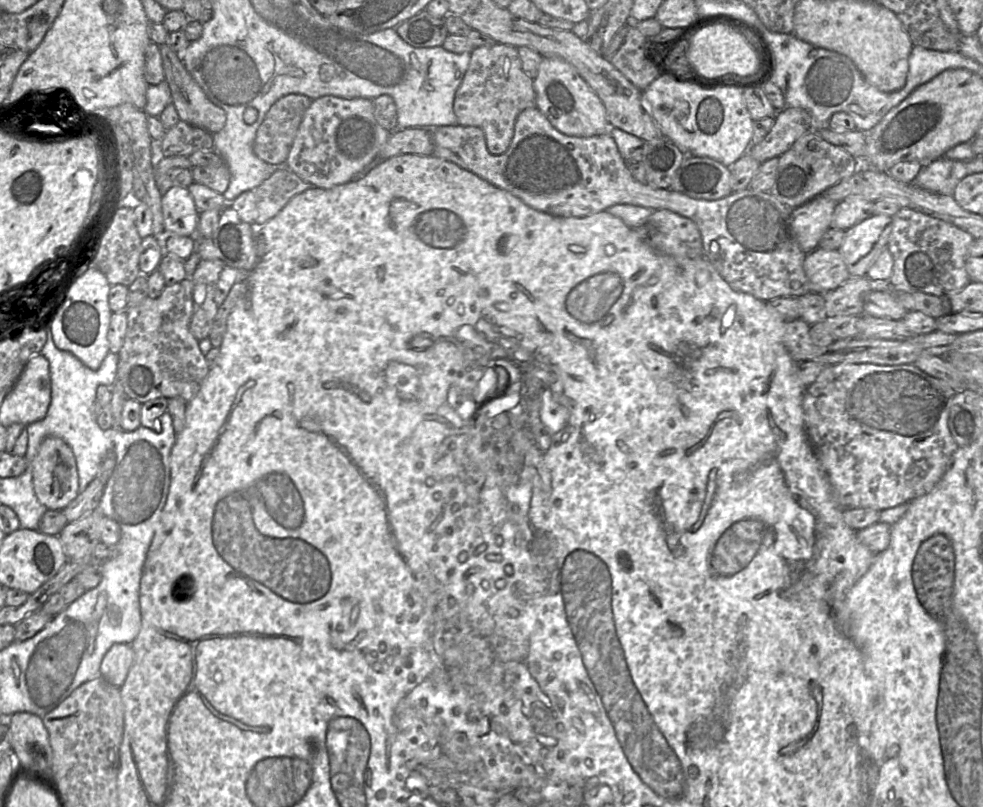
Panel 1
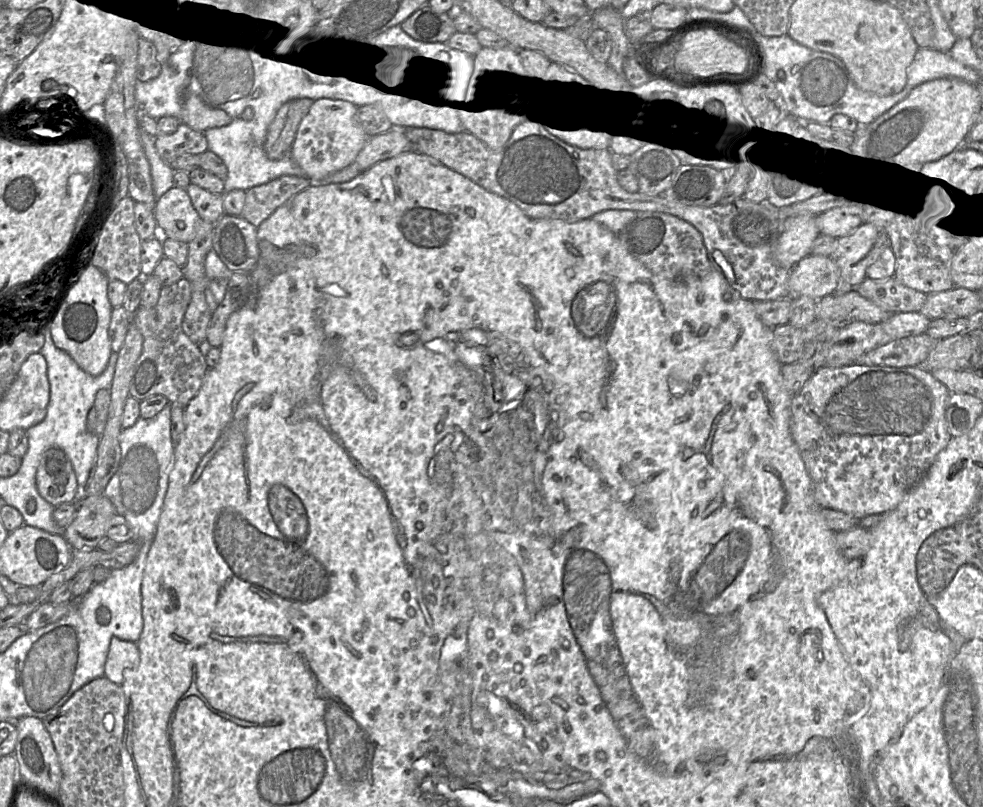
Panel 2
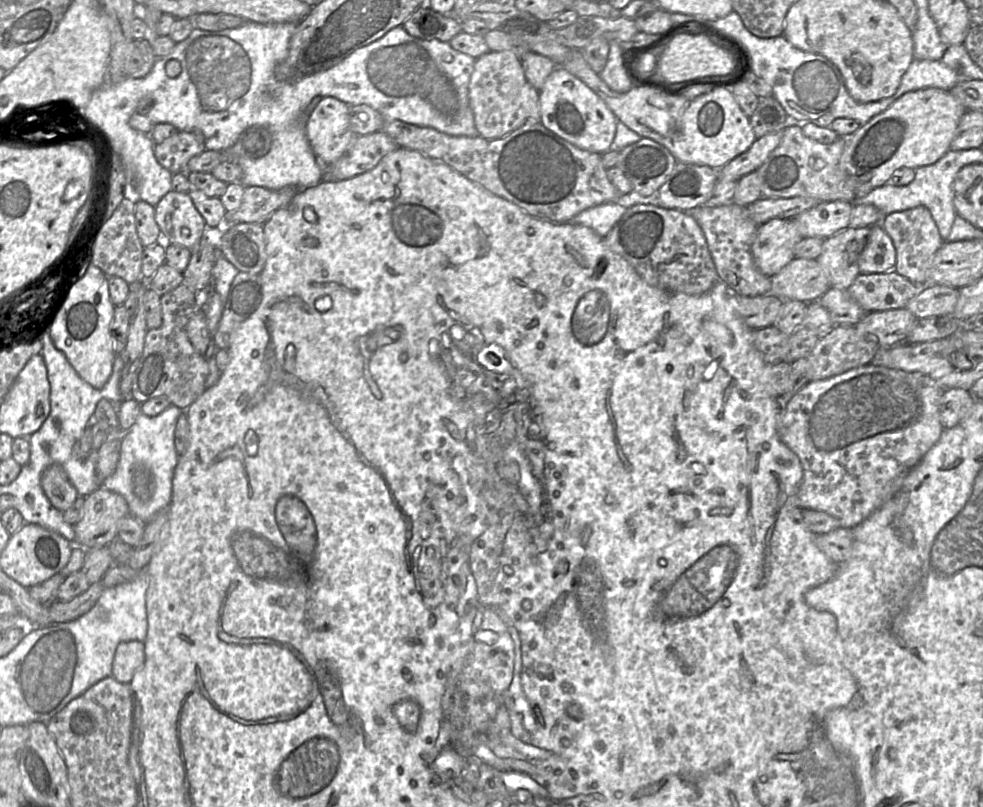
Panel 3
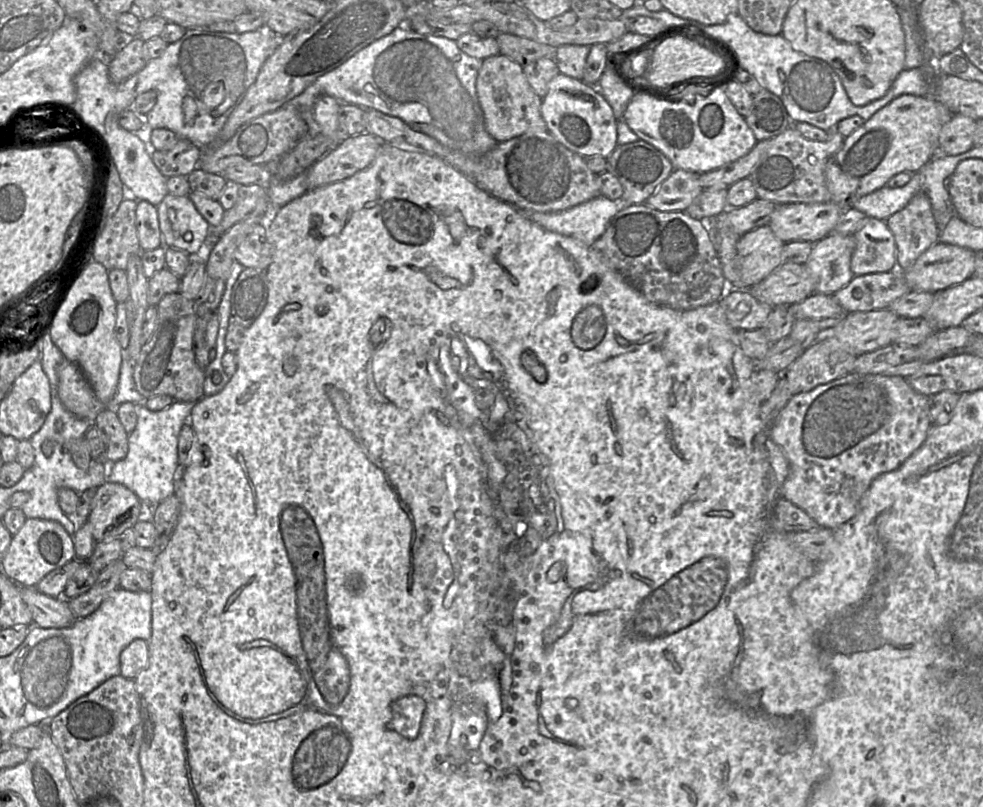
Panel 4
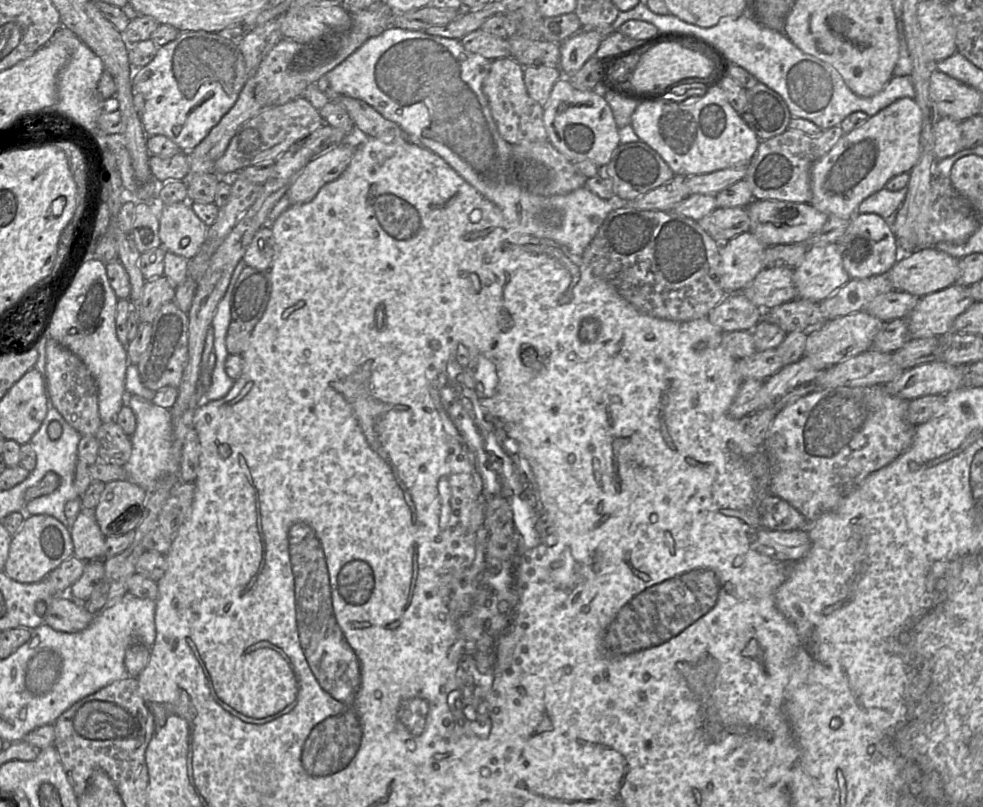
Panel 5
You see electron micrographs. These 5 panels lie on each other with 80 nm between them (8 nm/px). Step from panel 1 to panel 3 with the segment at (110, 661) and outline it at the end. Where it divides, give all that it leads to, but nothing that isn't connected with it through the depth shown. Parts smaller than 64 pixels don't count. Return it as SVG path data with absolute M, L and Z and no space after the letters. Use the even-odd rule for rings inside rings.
M136 640L121 642L115 650L111 676L118 682L129 684L144 660L144 642Z

